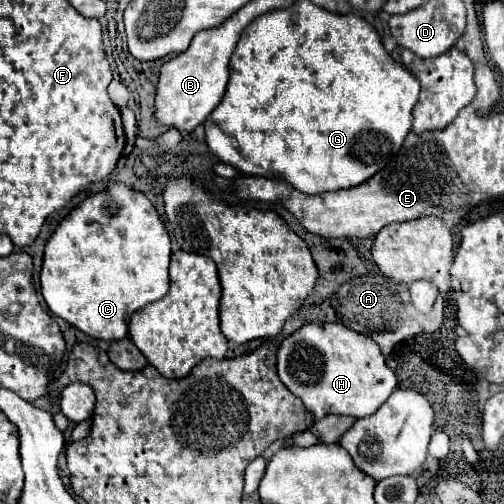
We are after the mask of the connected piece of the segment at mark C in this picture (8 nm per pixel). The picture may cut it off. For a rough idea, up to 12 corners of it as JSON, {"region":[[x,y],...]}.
{"region":[[123,183],[45,245],[51,313],[103,341],[169,289],[171,241]]}

